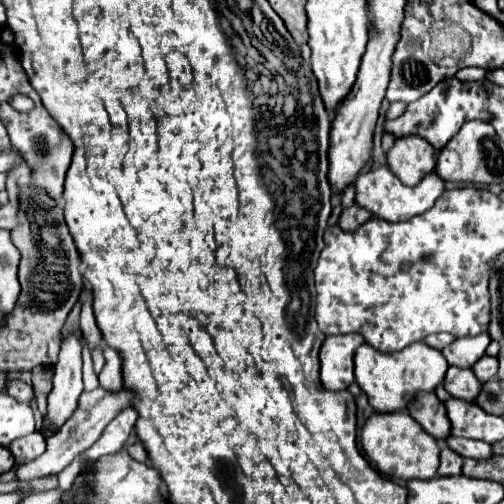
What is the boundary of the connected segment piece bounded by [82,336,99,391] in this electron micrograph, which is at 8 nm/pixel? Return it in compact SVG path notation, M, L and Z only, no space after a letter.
M82 336L82 375L85 391L92 391L99 386L98 375L93 369L92 351L88 348L86 339Z

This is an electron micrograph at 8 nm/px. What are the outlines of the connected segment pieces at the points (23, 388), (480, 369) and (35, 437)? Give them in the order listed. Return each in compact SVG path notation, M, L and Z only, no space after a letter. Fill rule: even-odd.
M8 381L6 383L6 393L20 403L32 403L32 399L34 399L32 387L22 383L22 381Z
M484 355L484 357L480 357L480 361L476 361L476 365L472 369L474 369L476 377L482 383L486 383L488 379L492 379L498 373L498 359L490 357L490 355Z
M34 431L30 435L24 435L16 441L12 441L8 449L12 451L16 465L24 465L24 463L34 461L36 457L40 457L44 453L44 445L46 445L44 437L38 431Z

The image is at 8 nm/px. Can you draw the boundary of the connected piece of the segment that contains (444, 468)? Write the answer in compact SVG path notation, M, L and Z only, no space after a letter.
M442 447L438 475L460 475L462 473L462 461L464 459L458 453L454 453L450 447Z

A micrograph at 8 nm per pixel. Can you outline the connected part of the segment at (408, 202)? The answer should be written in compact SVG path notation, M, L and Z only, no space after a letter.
M388 167L372 169L356 179L356 203L360 203L372 215L382 217L386 221L408 221L414 215L424 213L428 207L436 203L436 199L442 193L444 193L444 181L440 181L436 173L428 173L416 187L406 187Z

